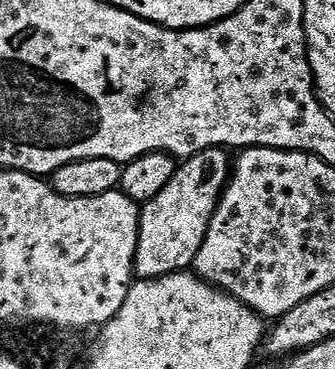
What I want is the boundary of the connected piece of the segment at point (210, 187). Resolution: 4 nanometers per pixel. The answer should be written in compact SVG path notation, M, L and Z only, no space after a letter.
M220 148L186 159L165 188L161 188L153 200L142 203L135 253L135 273L139 278L164 278L194 267L197 252L201 252L201 244L205 244L211 218L231 177L233 158L227 154L230 153Z

